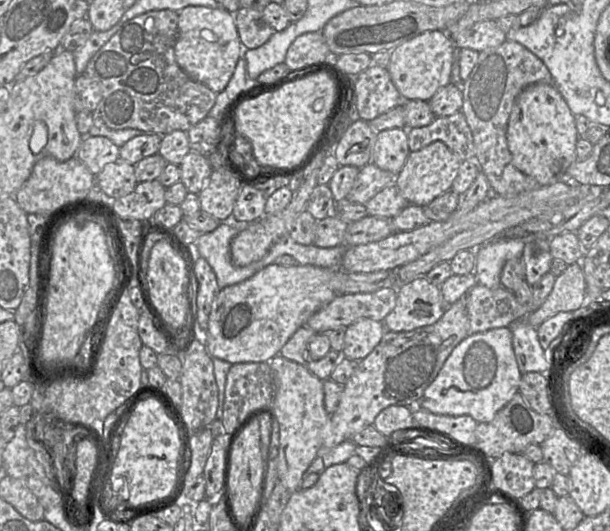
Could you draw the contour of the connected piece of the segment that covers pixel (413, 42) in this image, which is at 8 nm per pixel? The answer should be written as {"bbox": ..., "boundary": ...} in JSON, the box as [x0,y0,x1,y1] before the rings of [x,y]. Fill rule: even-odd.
{"bbox":[387,31,455,101],"boundary":[[[426,31],[396,47],[387,70],[403,101],[429,101],[442,87],[451,83],[455,45],[445,31]]]}

